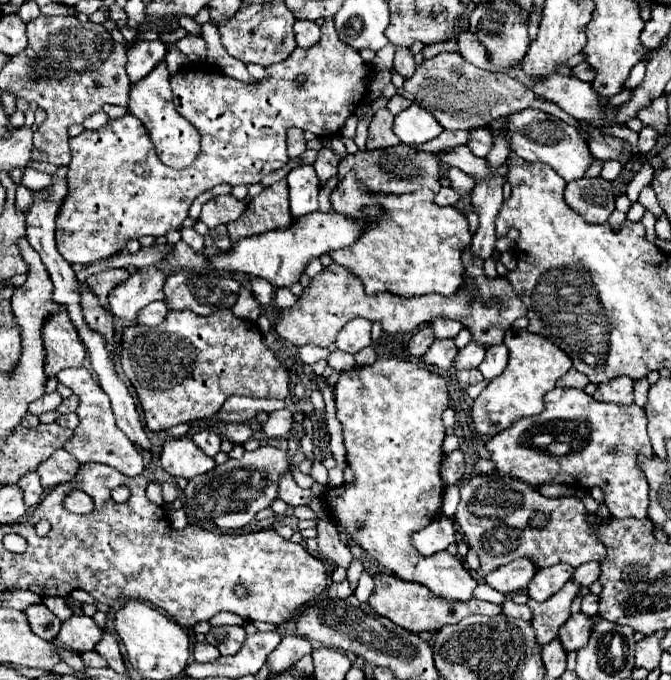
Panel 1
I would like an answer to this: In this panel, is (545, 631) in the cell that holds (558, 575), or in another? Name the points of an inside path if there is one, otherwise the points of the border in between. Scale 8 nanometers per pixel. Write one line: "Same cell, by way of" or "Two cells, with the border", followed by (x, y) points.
Two cells, with the border (529, 599), (536, 600), (536, 602), (545, 602), (550, 596), (554, 596), (556, 592), (559, 592), (566, 585), (566, 582), (573, 577)

